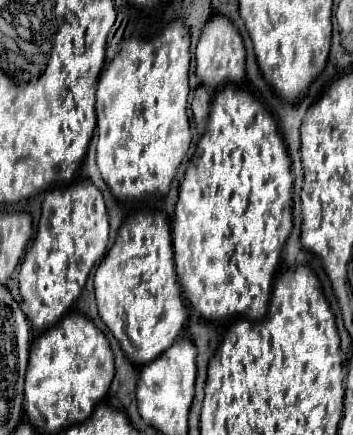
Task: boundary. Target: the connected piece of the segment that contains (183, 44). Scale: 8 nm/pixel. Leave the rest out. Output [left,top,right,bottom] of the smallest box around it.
[96,21,190,203]

